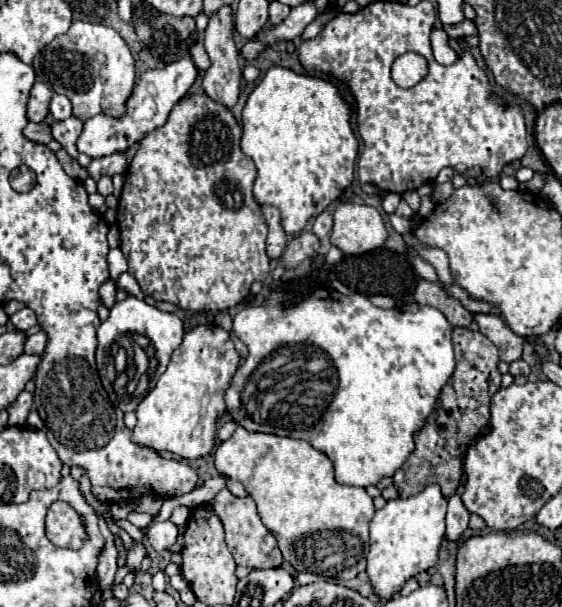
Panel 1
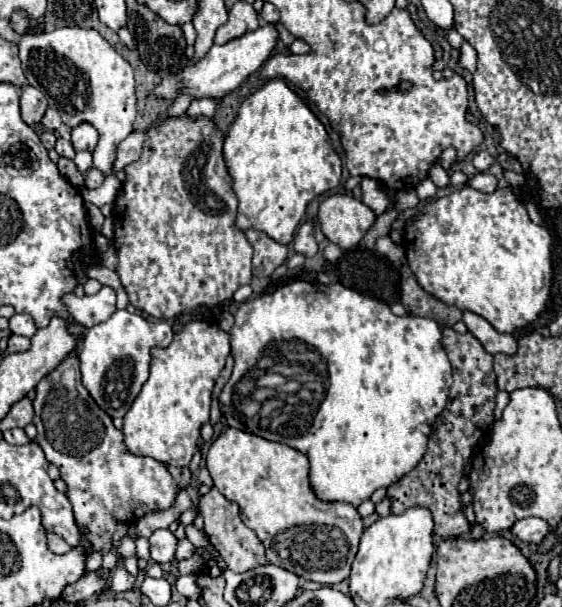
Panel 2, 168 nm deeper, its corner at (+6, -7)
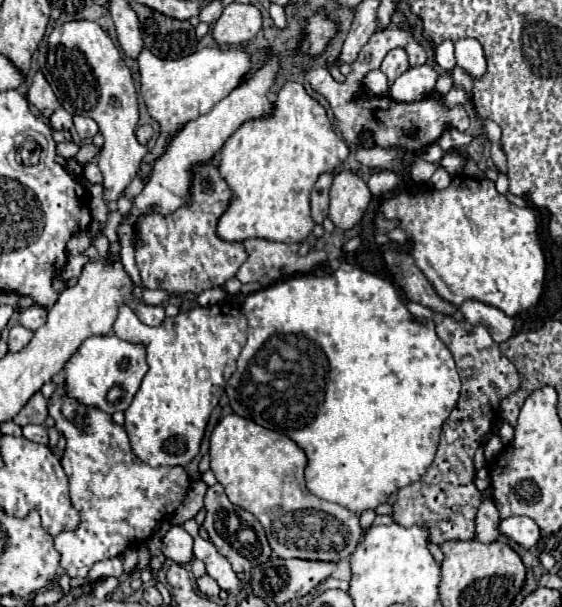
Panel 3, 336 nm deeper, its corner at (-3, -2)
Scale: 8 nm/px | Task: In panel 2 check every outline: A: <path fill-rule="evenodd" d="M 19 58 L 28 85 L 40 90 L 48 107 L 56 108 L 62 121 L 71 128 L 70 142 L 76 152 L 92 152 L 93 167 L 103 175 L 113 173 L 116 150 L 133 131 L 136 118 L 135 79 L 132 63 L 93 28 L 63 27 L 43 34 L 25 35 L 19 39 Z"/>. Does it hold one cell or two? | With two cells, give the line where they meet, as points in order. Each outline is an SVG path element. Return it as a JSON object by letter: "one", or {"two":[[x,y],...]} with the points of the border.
{"A":{"two":[[71,129],[79,123],[88,122],[98,132],[99,137],[93,152]]}}

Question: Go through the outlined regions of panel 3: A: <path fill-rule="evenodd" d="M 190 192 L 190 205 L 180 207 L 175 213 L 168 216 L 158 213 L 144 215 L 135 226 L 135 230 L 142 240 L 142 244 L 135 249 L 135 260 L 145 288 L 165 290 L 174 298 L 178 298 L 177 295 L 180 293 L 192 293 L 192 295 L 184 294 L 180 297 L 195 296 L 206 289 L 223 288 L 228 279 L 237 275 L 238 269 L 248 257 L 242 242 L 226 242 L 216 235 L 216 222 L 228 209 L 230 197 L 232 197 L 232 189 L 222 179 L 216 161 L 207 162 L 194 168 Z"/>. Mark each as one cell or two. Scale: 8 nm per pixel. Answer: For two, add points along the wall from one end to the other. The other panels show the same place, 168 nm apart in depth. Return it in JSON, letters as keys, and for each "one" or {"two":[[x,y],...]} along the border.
{"A":"one"}

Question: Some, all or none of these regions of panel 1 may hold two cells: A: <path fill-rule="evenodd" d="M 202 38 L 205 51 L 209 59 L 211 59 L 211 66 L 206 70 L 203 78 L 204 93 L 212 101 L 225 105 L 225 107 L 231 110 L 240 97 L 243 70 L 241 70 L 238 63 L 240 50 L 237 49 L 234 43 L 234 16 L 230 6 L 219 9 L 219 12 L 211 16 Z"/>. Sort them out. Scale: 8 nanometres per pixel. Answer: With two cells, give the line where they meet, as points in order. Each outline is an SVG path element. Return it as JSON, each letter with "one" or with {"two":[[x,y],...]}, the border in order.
{"A":"one"}

